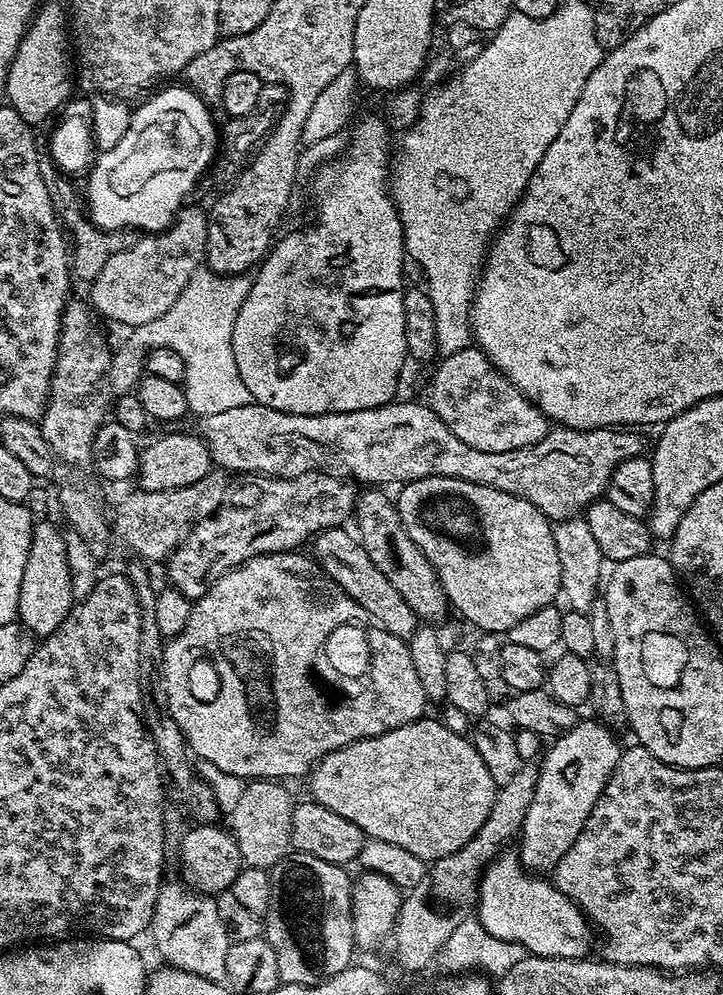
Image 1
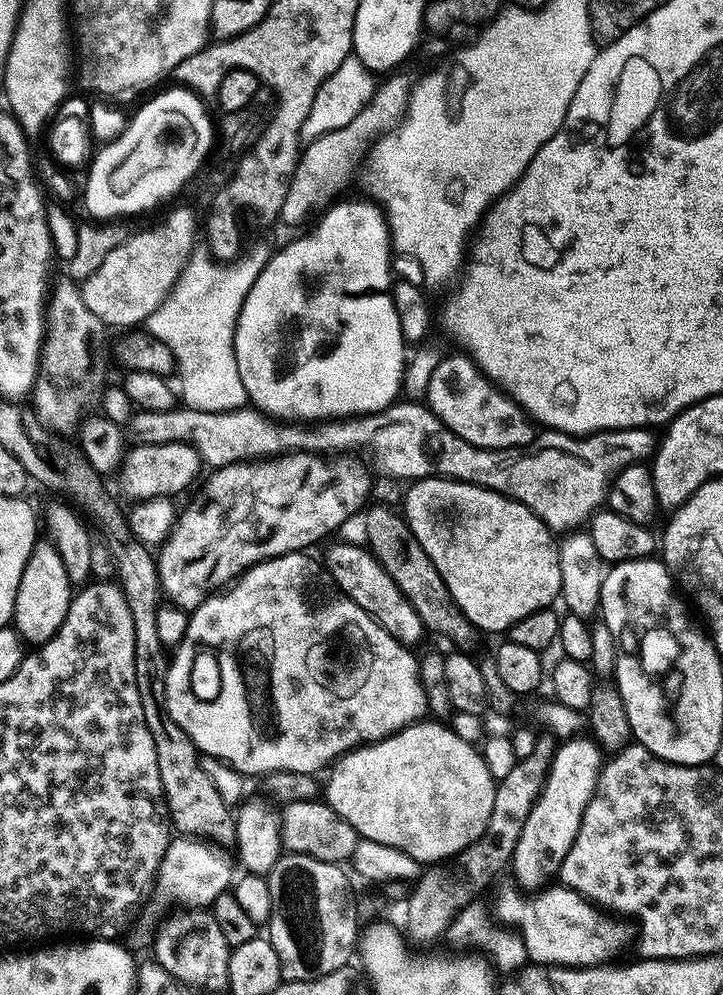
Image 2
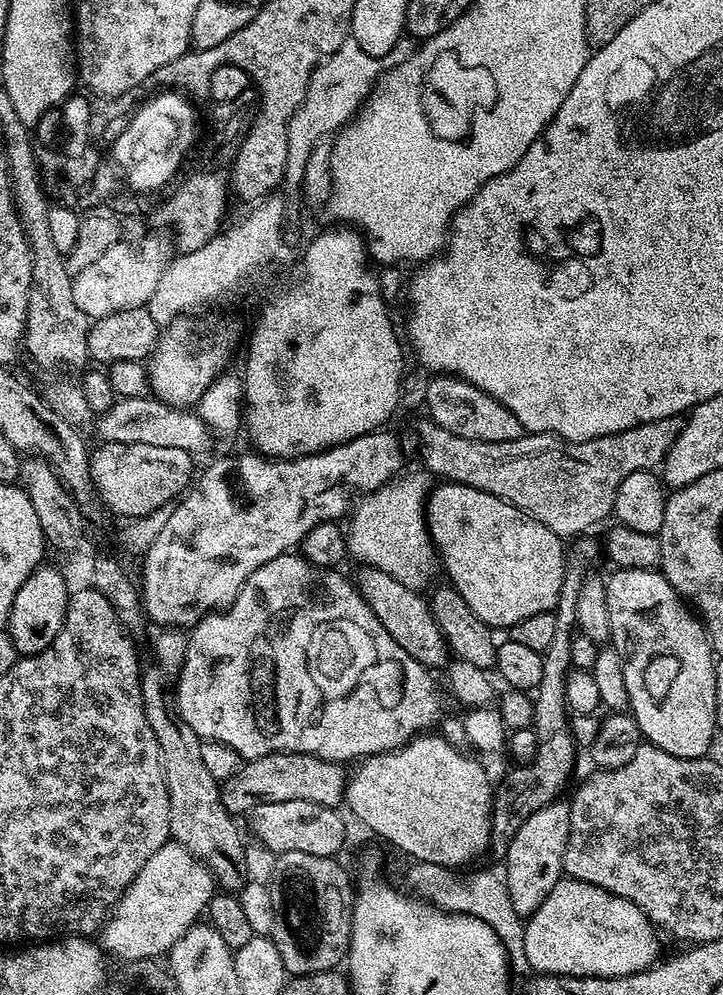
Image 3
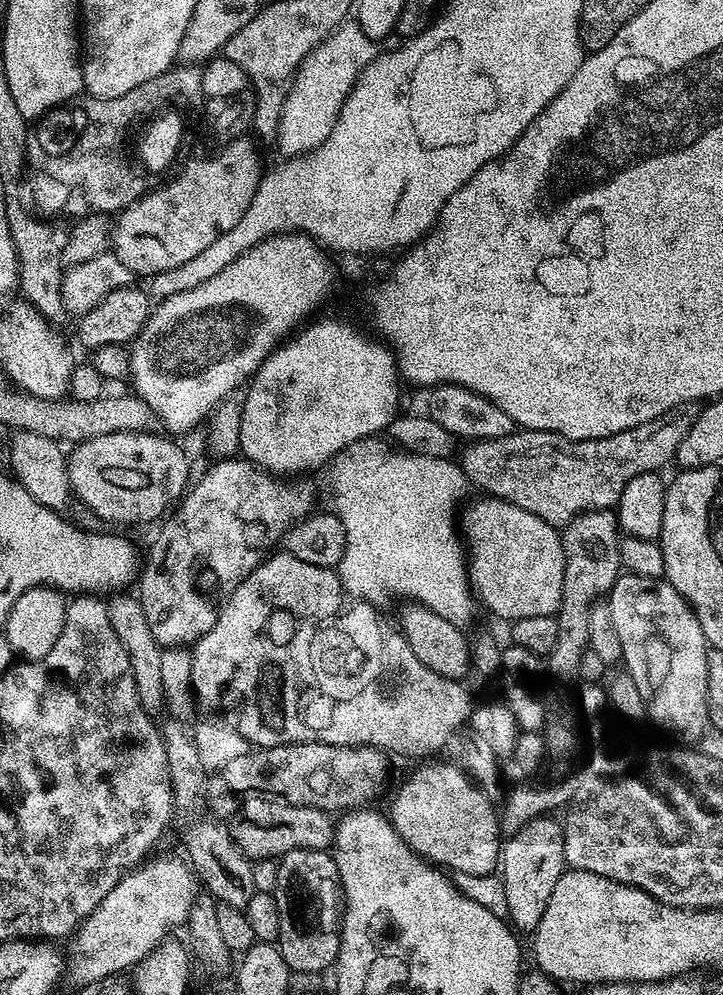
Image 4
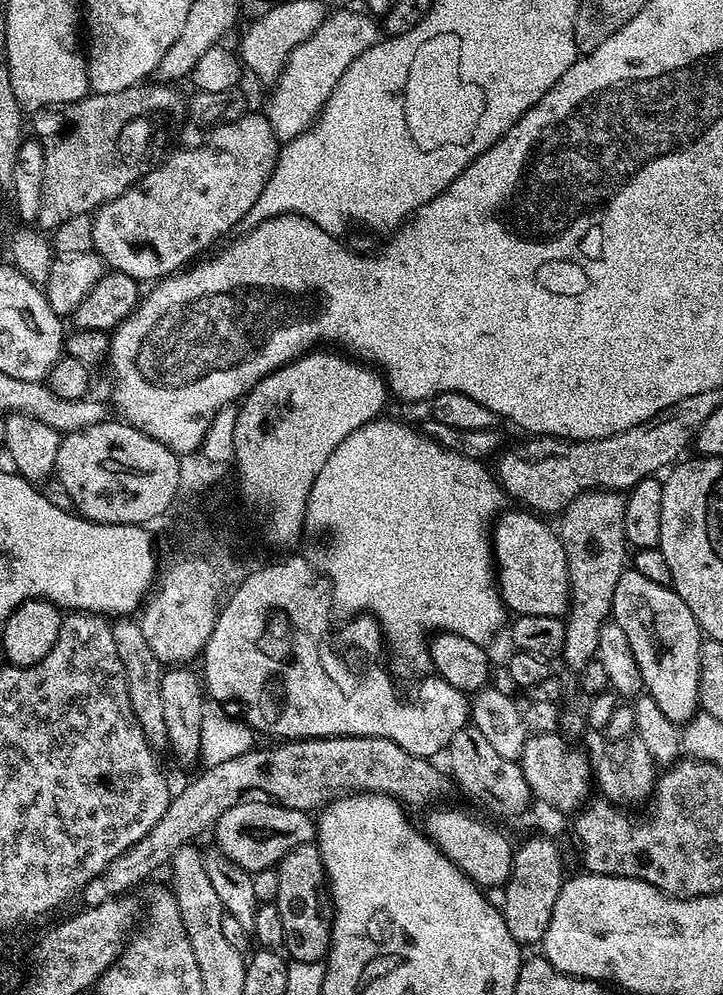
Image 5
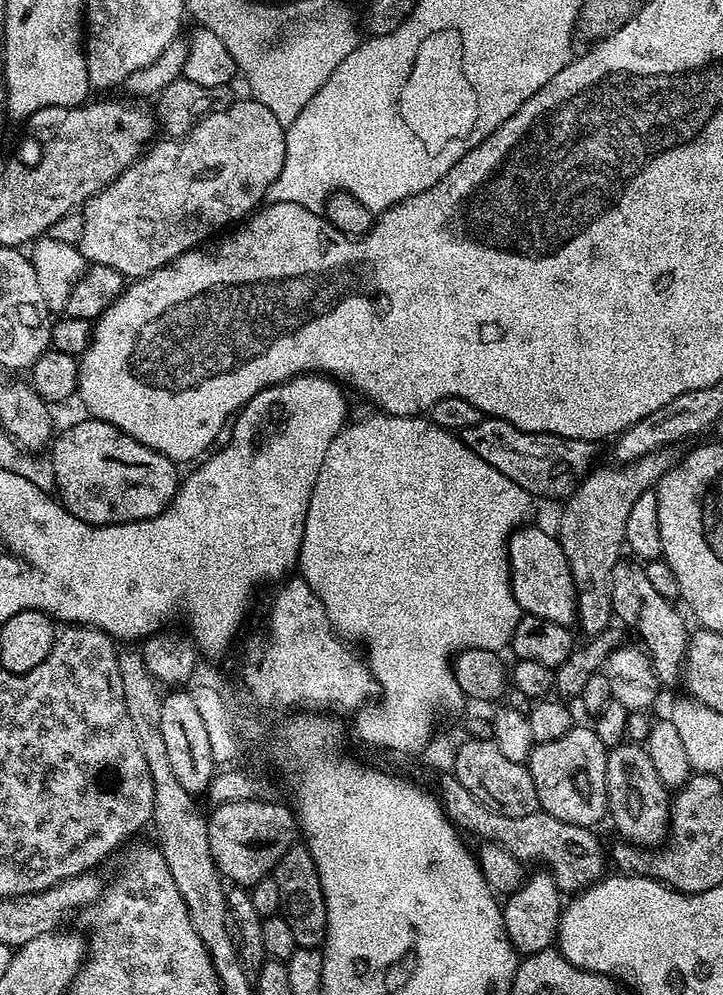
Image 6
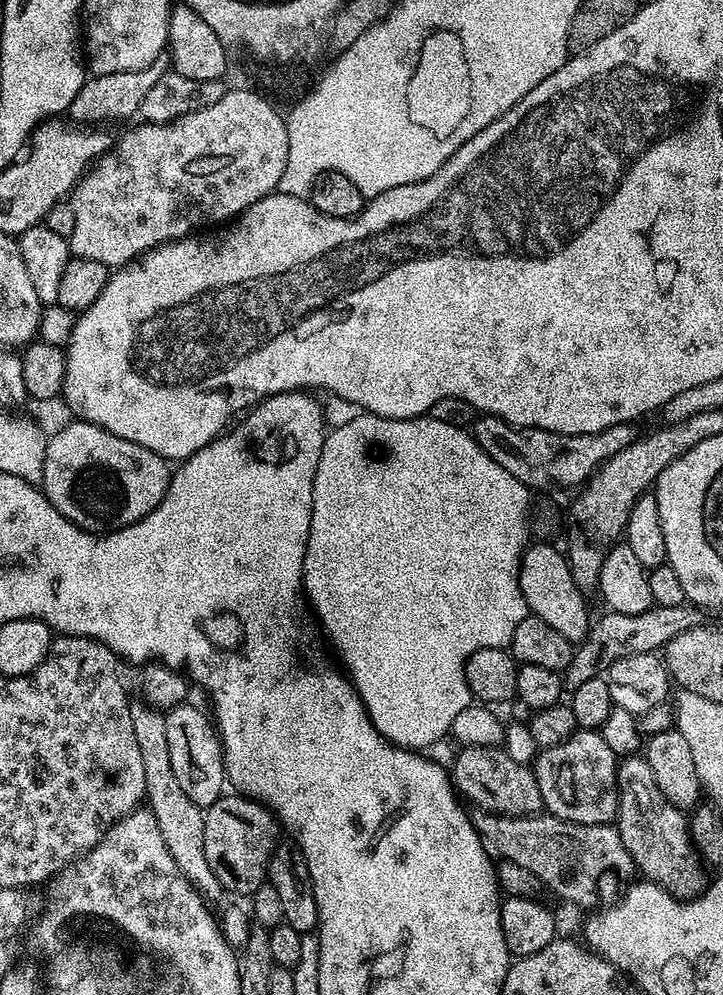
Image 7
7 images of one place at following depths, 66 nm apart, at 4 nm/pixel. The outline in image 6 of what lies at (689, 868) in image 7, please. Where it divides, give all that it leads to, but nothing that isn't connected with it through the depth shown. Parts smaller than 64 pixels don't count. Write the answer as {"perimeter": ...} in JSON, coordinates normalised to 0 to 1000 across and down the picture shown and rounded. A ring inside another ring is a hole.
{"perimeter":[[[864,746],[842,752],[838,762],[838,798],[844,825],[864,845],[881,850],[907,850],[920,843],[927,819],[927,796],[905,775],[899,758],[884,747]]]}

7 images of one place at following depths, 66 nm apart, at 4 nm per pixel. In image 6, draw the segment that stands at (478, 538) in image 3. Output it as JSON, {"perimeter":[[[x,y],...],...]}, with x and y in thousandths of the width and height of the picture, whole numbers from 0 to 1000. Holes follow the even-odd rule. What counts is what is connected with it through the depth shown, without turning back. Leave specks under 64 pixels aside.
{"perimeter":[[[726,529],[714,532],[703,543],[703,568],[708,582],[708,596],[721,616],[755,621],[761,625],[797,627],[797,594],[783,557],[773,542],[747,531]]]}

